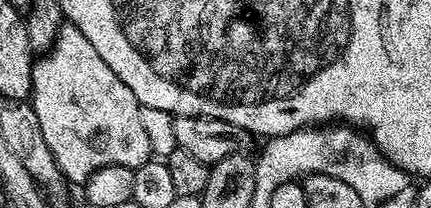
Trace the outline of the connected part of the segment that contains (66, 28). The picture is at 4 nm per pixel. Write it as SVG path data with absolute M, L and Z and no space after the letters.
M70 21L64 22L60 27L54 46L34 60L29 102L37 113L37 121L41 121L45 145L49 145L68 184L86 183L93 172L105 165L123 163L134 169L145 165L152 158L149 136L141 126L141 105L137 97L129 85L125 85L125 81L121 81L121 77L117 77L117 73L105 65L101 53L93 49L89 37L85 37L85 33L81 33L81 29L77 29Z

